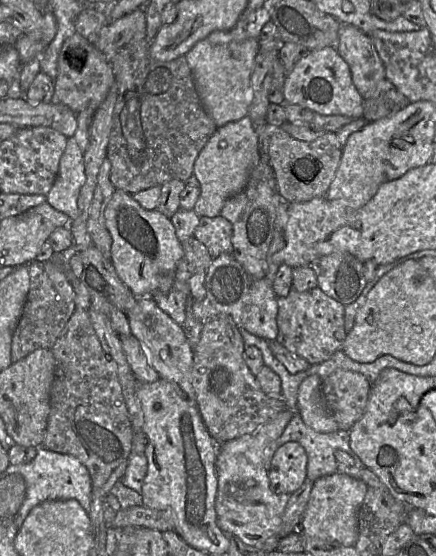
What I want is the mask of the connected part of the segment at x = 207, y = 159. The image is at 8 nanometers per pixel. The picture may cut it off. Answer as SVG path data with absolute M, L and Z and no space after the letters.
M248 115L217 128L200 151L193 167L193 175L200 184L200 195L193 209L197 216L221 216L225 201L246 187L251 171L259 161L258 137Z

